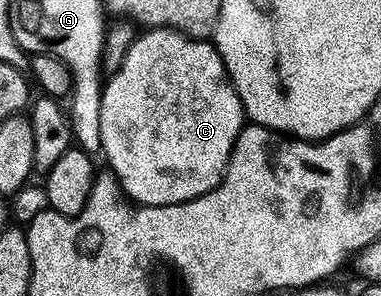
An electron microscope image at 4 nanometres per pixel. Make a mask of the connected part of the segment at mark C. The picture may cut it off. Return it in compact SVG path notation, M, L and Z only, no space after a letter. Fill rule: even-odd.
M152 27L141 32L136 41L126 51L126 59L122 63L122 67L118 67L118 71L111 74L102 85L100 95L100 148L102 157L108 160L109 166L107 165L107 168L112 176L120 182L123 196L137 206L182 203L194 199L198 195L206 195L214 187L218 187L218 183L224 178L224 172L228 166L234 143L245 124L246 118L240 97L231 81L228 80L228 72L215 44L208 39L187 37L185 33L177 33L175 29Z

